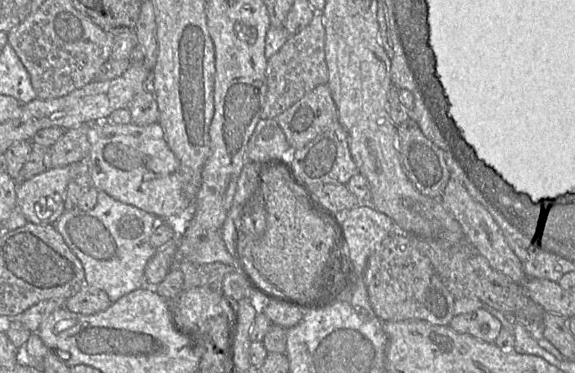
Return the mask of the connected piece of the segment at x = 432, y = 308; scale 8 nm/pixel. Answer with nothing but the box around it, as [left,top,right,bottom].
[363,224,454,325]

